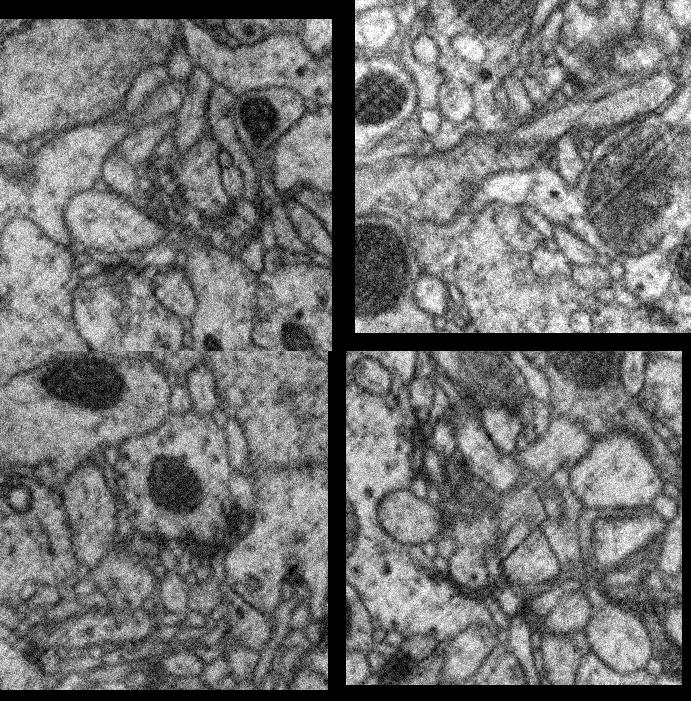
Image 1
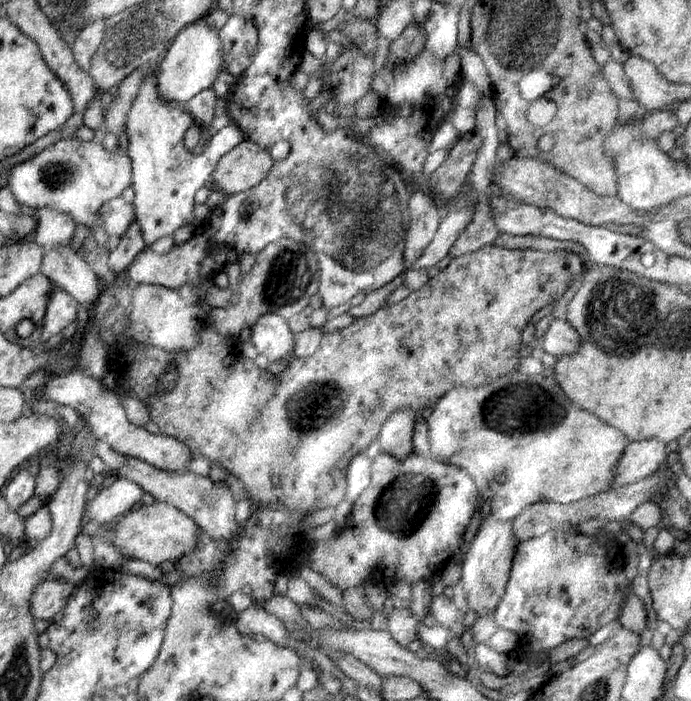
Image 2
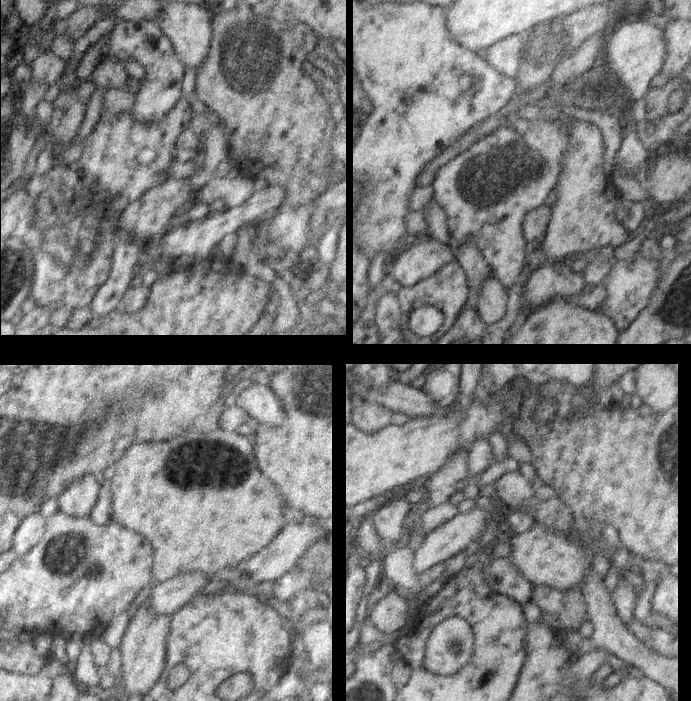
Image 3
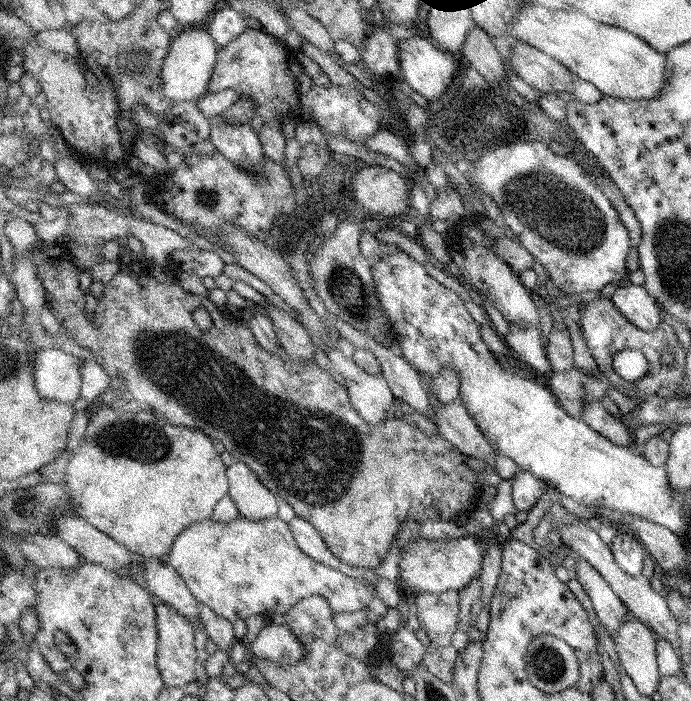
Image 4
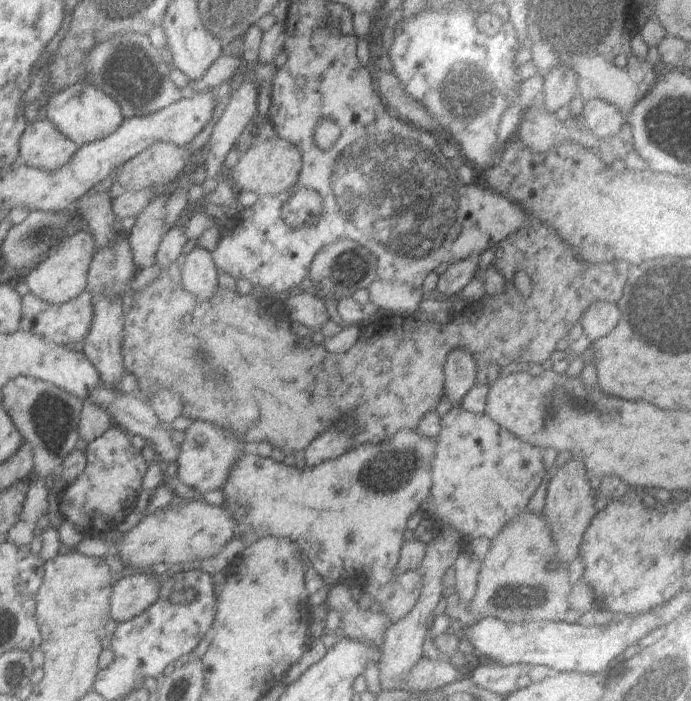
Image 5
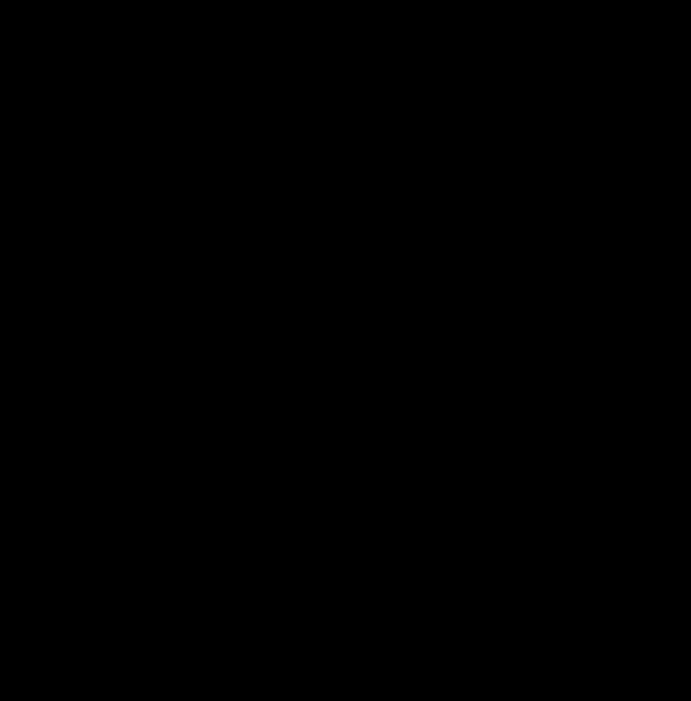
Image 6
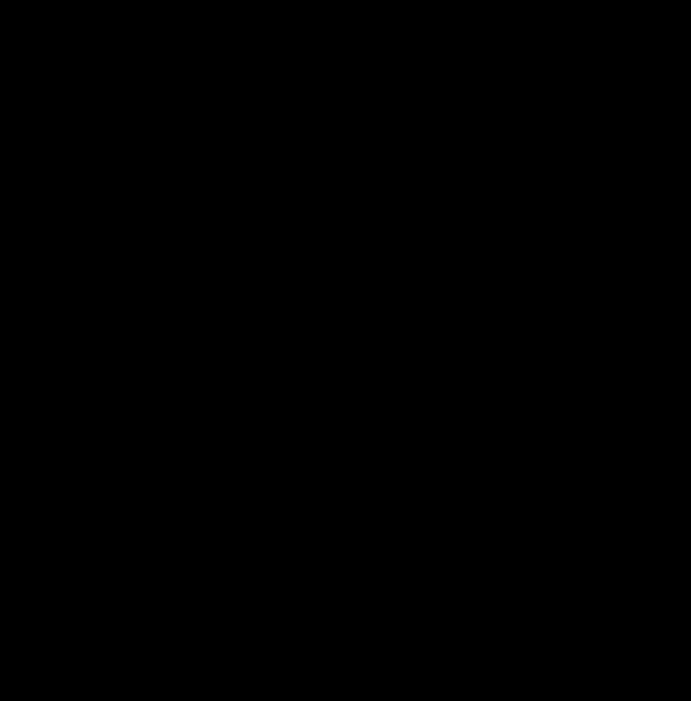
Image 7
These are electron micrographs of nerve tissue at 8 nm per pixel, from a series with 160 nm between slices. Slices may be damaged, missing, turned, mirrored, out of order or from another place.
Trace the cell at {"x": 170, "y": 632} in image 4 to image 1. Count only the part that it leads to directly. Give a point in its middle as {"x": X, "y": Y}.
{"x": 90, "y": 507}

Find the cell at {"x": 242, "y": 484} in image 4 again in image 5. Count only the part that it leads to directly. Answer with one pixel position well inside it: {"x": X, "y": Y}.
{"x": 460, "y": 377}

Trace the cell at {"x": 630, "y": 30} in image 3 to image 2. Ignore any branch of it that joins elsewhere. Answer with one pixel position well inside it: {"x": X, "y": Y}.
{"x": 191, "y": 64}

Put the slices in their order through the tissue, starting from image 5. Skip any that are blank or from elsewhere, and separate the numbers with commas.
5, 1, 2, 3, 4

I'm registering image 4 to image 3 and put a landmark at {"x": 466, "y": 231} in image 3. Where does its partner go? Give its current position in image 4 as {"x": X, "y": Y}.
{"x": 599, "y": 272}

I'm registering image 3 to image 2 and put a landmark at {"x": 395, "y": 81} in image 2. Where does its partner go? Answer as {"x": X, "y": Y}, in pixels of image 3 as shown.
{"x": 119, "y": 98}

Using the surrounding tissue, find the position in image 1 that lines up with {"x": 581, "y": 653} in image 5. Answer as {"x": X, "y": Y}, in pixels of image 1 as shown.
{"x": 56, "y": 632}

